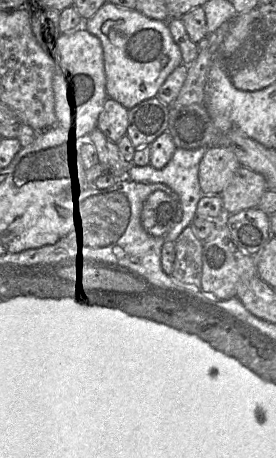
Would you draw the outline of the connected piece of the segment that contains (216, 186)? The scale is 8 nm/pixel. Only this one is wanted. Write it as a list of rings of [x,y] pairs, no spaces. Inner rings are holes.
[[[210,147],[199,166],[199,183],[204,195],[220,195],[241,166],[227,147]]]

